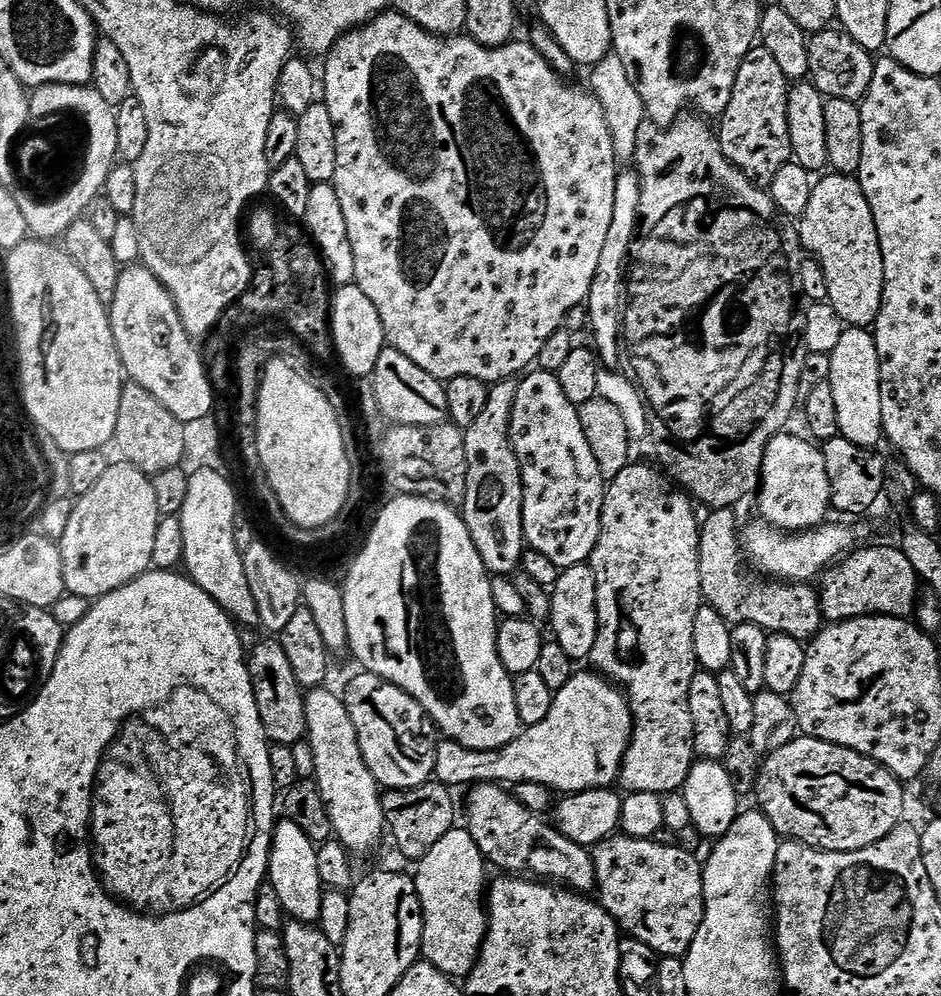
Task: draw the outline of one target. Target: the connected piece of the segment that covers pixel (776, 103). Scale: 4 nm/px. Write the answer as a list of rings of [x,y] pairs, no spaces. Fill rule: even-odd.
[[[765,50],[753,51],[738,70],[734,86],[726,97],[719,117],[719,155],[733,169],[741,168],[748,175],[745,177],[757,186],[770,185],[779,168],[792,159],[787,124],[790,101],[788,87],[790,81],[771,54]]]

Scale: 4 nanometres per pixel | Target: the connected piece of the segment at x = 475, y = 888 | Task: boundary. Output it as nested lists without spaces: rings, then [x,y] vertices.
[[[457,826],[451,828],[430,854],[418,862],[420,868],[414,872],[416,892],[420,895],[422,910],[432,914],[440,908],[436,921],[425,923],[424,937],[420,951],[427,963],[442,974],[453,978],[467,978],[480,958],[484,938],[488,934],[489,909],[486,907],[486,880],[484,884],[486,859],[479,852],[472,832]]]

